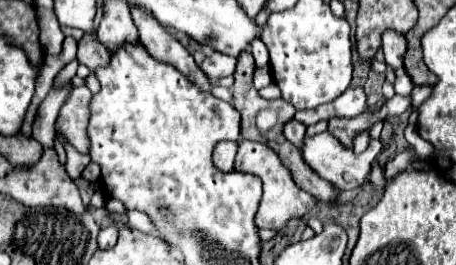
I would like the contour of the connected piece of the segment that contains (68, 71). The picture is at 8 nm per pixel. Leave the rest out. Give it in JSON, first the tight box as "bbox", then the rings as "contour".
{"bbox":[53,59,79,89],"contour":[[[74,59],[68,65],[66,65],[56,76],[53,87],[60,89],[67,85],[70,80],[76,75],[78,66],[79,62],[77,59]]]}

